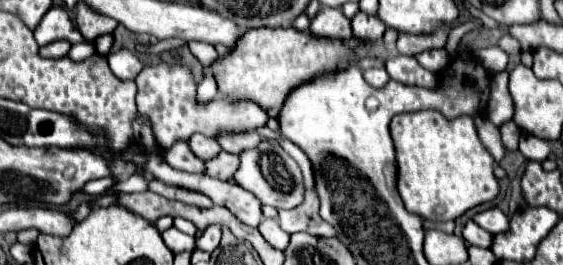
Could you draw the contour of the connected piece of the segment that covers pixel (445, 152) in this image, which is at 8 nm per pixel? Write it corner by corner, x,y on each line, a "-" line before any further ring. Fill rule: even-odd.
436,109
402,113
392,119
390,135
396,147
398,191
408,211
414,211
430,221
450,221
476,205
492,201
500,193
500,183
494,177
494,157
482,145
472,117
462,115
456,119
444,119
444,115

